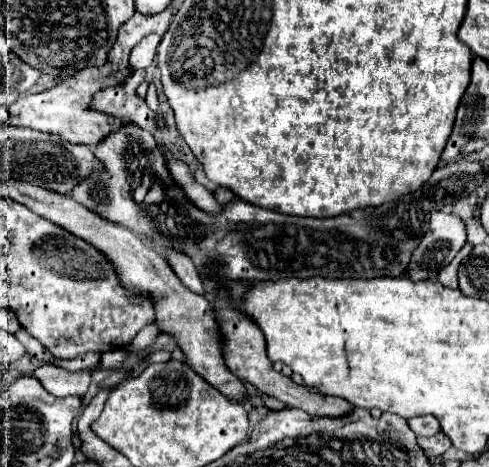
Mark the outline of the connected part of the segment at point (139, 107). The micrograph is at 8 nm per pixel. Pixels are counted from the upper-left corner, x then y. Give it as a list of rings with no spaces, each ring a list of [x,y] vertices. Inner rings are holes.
[[[136,71],[128,83],[118,85],[118,87],[106,87],[102,91],[98,91],[94,95],[92,107],[116,117],[126,117],[132,119],[132,123],[136,123],[138,127],[156,133],[158,125],[156,125],[156,113],[146,105],[144,99],[140,99],[136,95],[136,87],[140,83],[144,83],[144,73],[146,71]]]

